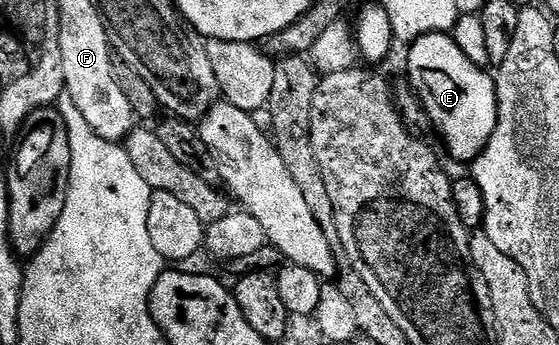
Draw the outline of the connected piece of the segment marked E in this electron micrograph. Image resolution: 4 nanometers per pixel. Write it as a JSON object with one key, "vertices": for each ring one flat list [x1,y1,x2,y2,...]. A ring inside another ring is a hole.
{"vertices":[[449,33,423,35,412,42,408,50,408,82,423,104,425,117,434,124,456,159,465,164,475,161,497,128,495,77,474,65]]}

